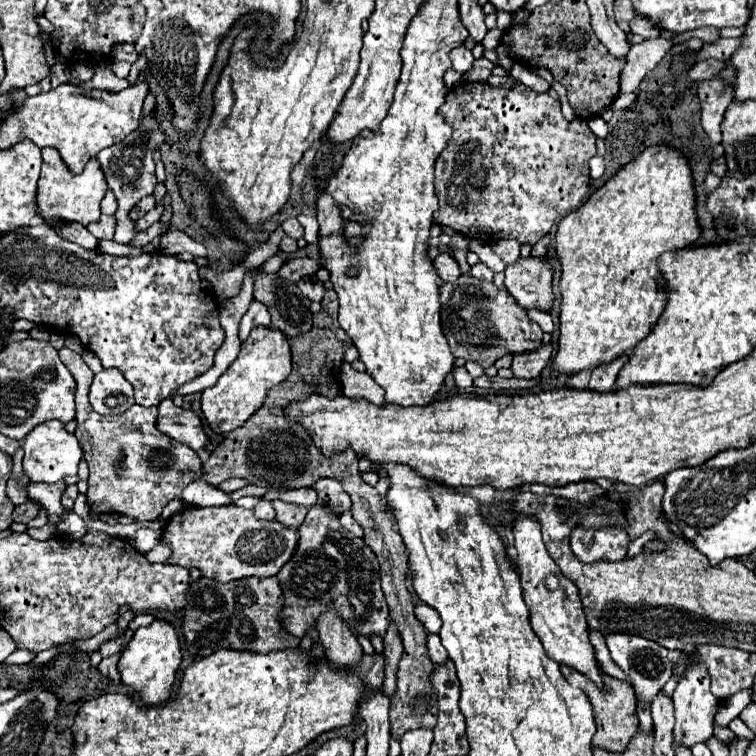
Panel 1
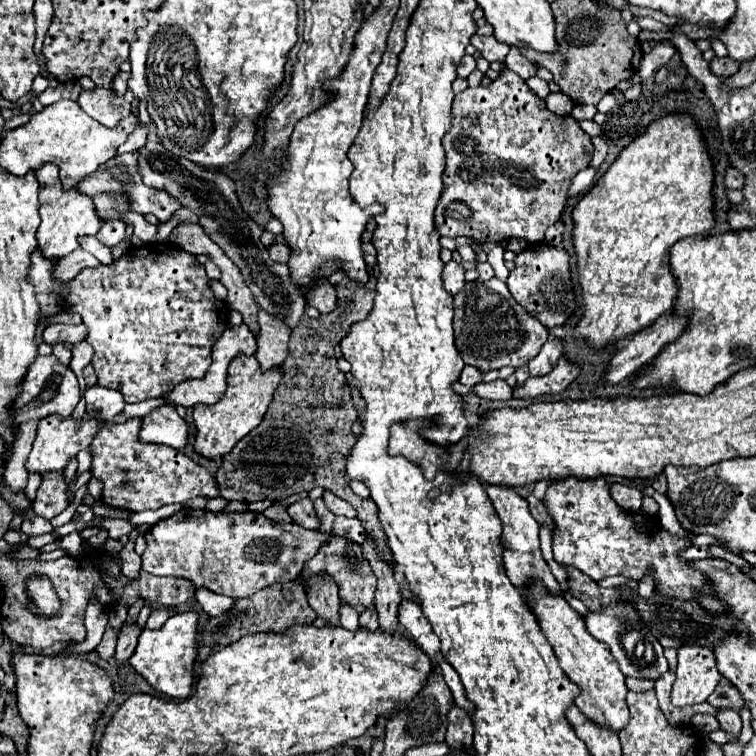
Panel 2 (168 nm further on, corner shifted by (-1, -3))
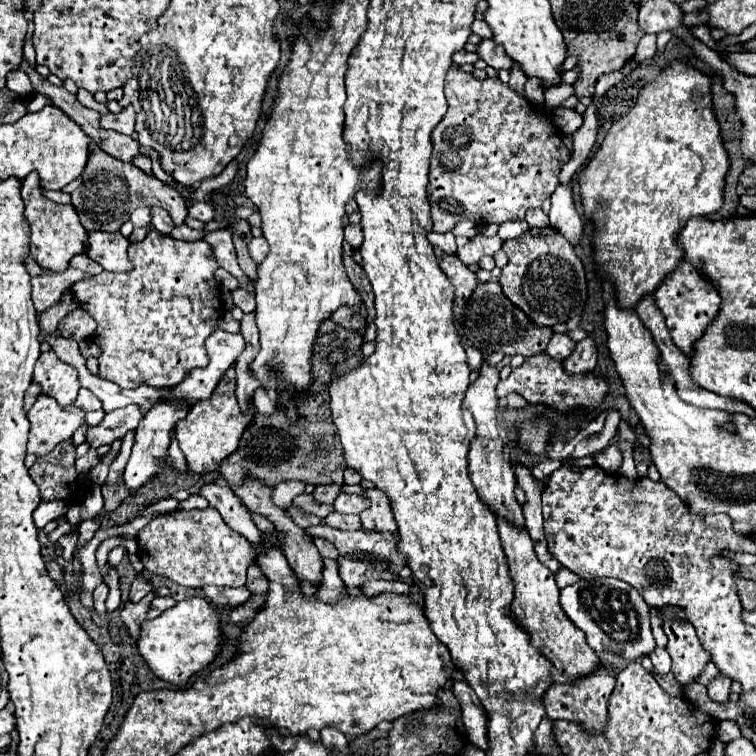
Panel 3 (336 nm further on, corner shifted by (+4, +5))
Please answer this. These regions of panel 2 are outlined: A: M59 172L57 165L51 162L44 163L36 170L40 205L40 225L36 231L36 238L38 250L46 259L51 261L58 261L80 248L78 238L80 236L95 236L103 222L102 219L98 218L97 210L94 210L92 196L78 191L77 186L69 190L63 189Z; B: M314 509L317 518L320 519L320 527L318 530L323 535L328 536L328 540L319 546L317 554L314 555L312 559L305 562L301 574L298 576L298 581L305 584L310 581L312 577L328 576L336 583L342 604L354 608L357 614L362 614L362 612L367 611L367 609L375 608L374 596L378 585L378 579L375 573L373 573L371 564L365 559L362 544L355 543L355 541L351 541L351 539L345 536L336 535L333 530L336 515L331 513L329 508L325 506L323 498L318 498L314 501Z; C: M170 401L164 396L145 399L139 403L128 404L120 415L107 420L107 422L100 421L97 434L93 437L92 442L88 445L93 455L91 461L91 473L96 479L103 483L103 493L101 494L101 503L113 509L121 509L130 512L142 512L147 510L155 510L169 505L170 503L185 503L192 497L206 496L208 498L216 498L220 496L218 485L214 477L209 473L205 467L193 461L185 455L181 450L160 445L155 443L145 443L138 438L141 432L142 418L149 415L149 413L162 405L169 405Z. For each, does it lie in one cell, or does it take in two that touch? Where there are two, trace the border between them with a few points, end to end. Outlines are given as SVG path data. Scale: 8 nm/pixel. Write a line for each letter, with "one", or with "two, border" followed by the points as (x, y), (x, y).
A: one
B: one
C: two, border (141, 418), (131, 417), (117, 423), (105, 423)

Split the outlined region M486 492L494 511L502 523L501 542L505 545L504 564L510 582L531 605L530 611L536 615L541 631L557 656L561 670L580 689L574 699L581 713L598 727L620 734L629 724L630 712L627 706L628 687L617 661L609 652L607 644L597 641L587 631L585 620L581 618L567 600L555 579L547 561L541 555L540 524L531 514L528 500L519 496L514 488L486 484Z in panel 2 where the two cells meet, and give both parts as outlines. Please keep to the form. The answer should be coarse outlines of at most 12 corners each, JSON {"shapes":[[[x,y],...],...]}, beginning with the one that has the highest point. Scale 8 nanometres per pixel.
{"shapes":[[[486,484],[504,564],[523,598],[541,582],[564,598],[541,555],[540,524],[514,488]],[[541,582],[527,602],[579,711],[620,734],[626,674],[578,611]]]}

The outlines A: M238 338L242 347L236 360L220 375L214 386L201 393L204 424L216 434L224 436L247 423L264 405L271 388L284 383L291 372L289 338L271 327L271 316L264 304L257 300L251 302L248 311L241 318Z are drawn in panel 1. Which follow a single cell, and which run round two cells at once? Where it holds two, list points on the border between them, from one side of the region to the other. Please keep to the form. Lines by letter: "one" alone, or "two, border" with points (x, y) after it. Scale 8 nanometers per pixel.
A: two, border (270, 327), (259, 326), (253, 328), (243, 343)

